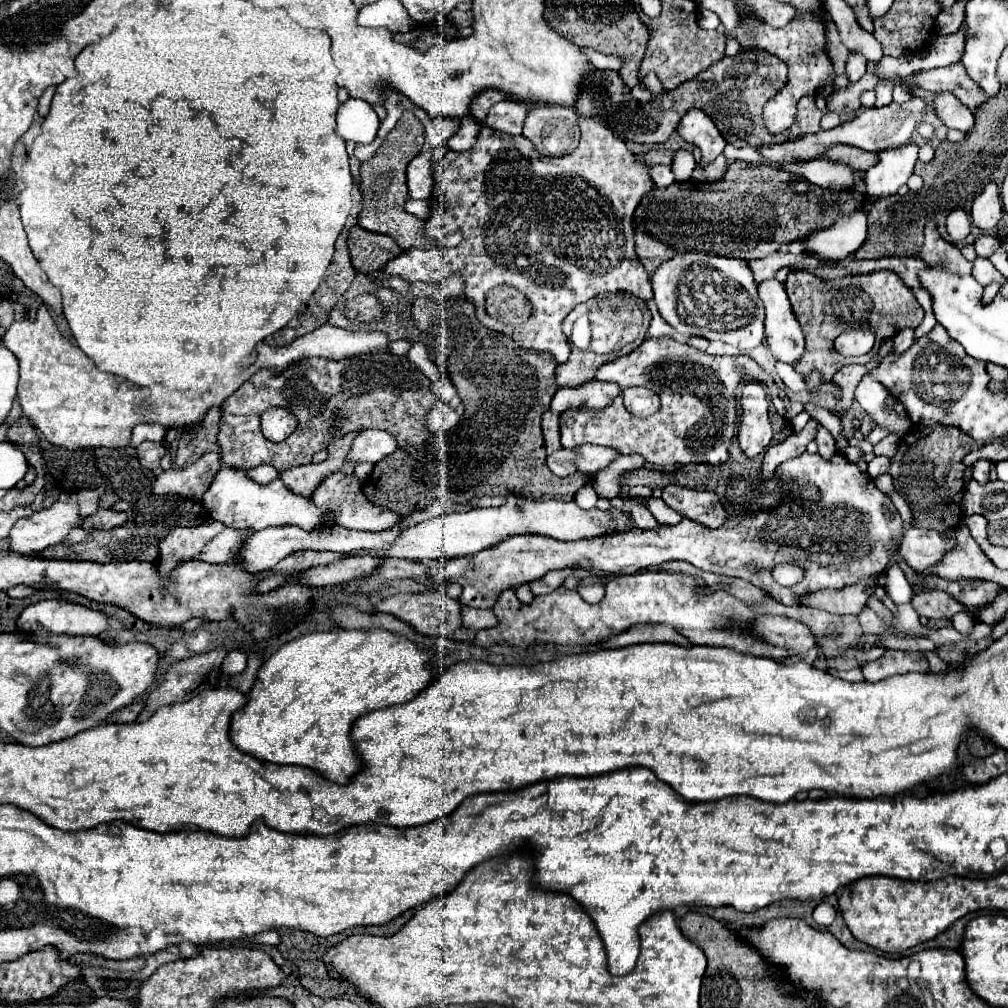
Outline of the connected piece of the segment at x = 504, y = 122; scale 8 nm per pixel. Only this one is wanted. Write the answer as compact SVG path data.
M501 100L489 108L485 126L489 126L491 130L497 130L497 132L503 132L503 134L517 136L517 134L521 134L525 116L527 116L527 112L523 110L523 106L511 102L511 100Z

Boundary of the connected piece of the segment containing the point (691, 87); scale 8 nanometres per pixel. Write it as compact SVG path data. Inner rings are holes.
M741 50L735 56L727 56L719 60L715 66L709 70L703 70L699 78L693 78L691 82L675 88L675 90L665 90L659 98L653 98L647 104L639 104L631 98L631 88L625 86L621 76L611 70L599 70L595 78L591 80L591 86L587 86L579 98L579 114L581 116L599 116L607 118L611 126L615 126L615 134L623 140L633 140L633 142L665 142L671 132L677 128L679 120L689 108L699 108L703 110L713 124L719 128L723 138L741 148L741 146L771 146L771 144L781 144L783 140L789 138L799 138L805 134L817 134L821 130L821 112L815 104L815 94L805 96L799 102L797 110L797 122L791 130L771 136L767 128L763 126L763 106L769 98L773 98L787 82L787 66L783 60L775 58L767 50Z

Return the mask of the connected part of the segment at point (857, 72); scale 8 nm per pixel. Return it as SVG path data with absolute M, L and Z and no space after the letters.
M851 52L851 54L849 54L845 74L849 76L851 82L861 80L861 76L865 74L865 64L867 64L867 58L865 58L863 54L859 54L859 52Z

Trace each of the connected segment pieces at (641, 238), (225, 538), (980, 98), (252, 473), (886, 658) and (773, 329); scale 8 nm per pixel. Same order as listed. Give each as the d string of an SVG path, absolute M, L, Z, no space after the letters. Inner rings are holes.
M637 230L635 234L635 252L639 254L641 262L647 266L649 274L653 274L661 262L671 258L671 254L675 254L671 246L661 242L657 236L647 234L645 230Z
M225 528L219 536L215 536L211 540L211 544L207 544L203 548L203 554L199 556L203 562L209 564L233 564L239 550L243 548L245 540L255 534L253 530L233 530L233 528Z
M961 64L914 73L898 82L910 88L916 86L932 92L951 92L967 108L975 108L987 100L981 88L967 76Z
M263 464L263 466L255 468L255 470L247 470L247 474L249 474L249 478L253 478L253 480L259 482L259 484L269 484L269 482L273 482L273 480L277 478L279 472L277 472L273 466Z
M885 650L885 654L863 666L865 680L879 682L893 674L907 674L907 672L927 672L929 664L927 658L919 652L899 652L899 650Z
M765 280L759 284L759 296L765 304L765 336L767 336L767 346L771 350L771 354L775 356L775 360L785 362L785 364L795 364L799 360L799 349L805 347L805 339L803 328L799 326L799 320L795 316L795 312L791 310L791 302L787 296L785 286L779 280Z

